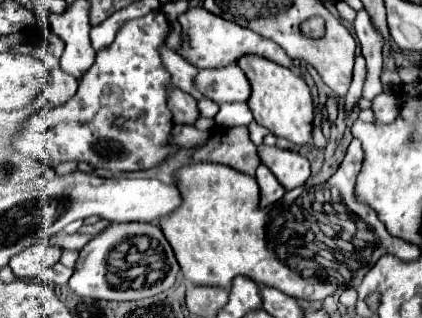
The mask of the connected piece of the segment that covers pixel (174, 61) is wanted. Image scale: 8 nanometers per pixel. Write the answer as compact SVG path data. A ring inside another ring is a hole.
M167 45L159 47L159 55L163 59L163 67L167 67L167 71L171 75L173 85L185 93L191 93L195 99L201 99L203 95L193 85L193 77L197 75L199 69L193 67L191 63L187 63L183 57L179 57L175 51L171 51Z

